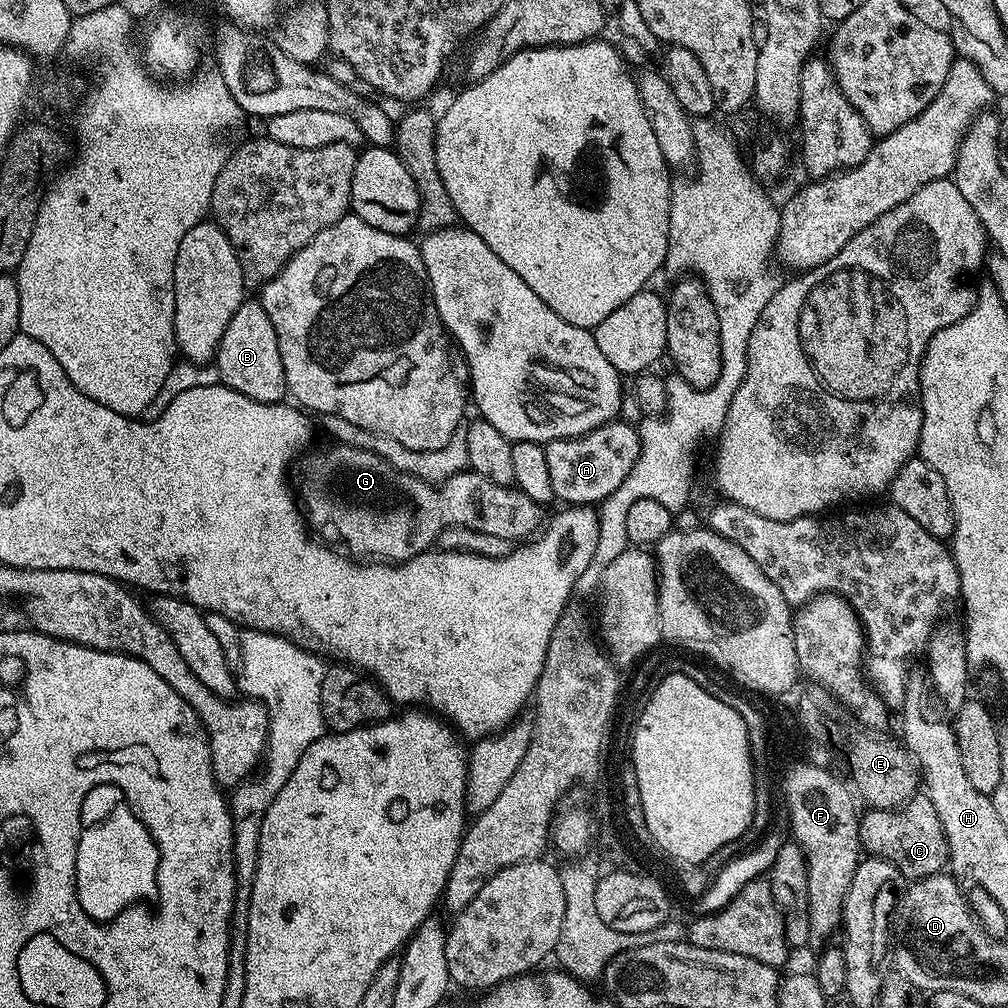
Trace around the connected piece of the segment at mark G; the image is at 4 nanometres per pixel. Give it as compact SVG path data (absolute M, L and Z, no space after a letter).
M337 442L329 444L329 448L320 448L317 452L309 451L299 461L301 464L296 472L296 480L294 472L294 488L302 501L307 527L329 545L339 545L338 542L341 540L345 544L343 547L353 557L367 558L372 562L400 564L404 560L414 558L420 552L429 551L435 545L432 543L448 527L452 530L466 527L469 533L481 532L479 535L484 538L493 536L496 540L524 542L541 527L545 519L545 509L542 505L531 500L519 488L495 484L482 478L482 474L477 472L467 470L456 473L437 486L435 483L428 483L422 478L395 469L390 462L386 462L370 450L355 449L354 446Z

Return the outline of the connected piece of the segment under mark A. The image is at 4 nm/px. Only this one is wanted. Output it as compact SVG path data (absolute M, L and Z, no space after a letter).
M610 420L581 436L550 440L544 445L557 501L565 500L568 506L596 506L626 482L626 474L640 456L640 433L622 420Z

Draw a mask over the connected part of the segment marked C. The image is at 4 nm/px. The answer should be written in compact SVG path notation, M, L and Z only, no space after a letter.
M917 794L898 808L868 808L860 817L860 846L869 857L891 862L908 882L939 876L949 867L946 834L927 794Z

